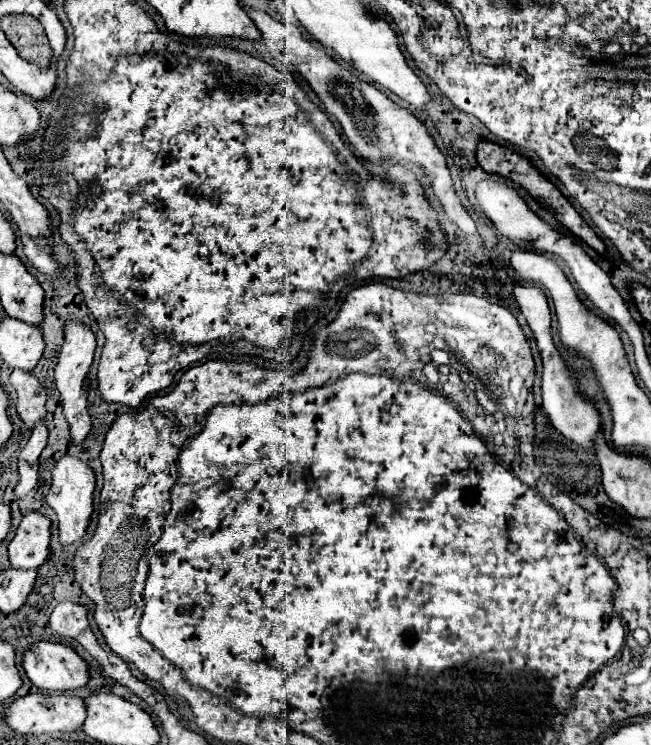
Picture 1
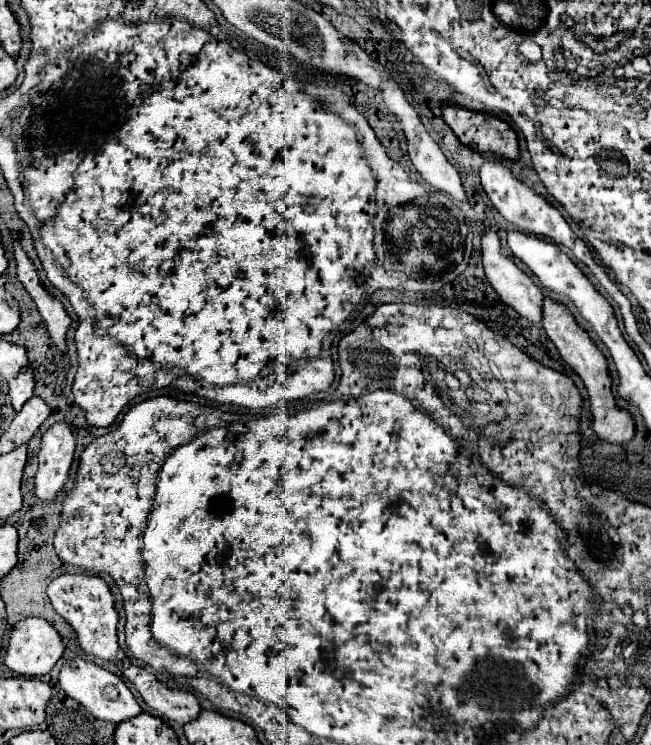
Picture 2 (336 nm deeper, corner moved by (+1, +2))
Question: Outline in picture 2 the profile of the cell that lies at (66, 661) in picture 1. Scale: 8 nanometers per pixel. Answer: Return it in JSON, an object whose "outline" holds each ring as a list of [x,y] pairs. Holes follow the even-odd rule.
{"outline":[[[27,617],[27,619],[21,619],[9,635],[5,665],[17,675],[41,677],[41,675],[47,675],[55,667],[61,655],[63,655],[63,643],[61,643],[59,633],[53,629],[53,625],[41,617]]]}

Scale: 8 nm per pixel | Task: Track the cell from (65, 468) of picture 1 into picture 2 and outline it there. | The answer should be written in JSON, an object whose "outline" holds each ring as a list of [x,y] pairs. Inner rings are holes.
{"outline":[[[65,421],[51,425],[43,437],[37,453],[39,469],[35,473],[35,495],[45,501],[53,501],[63,489],[73,463],[75,437]]]}

